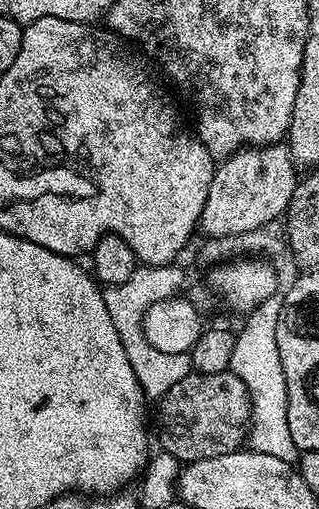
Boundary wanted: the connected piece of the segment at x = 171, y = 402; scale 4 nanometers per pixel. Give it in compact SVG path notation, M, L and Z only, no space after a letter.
M230 369L220 374L193 372L186 375L160 397L157 406L160 406L156 410L156 422L160 425L159 449L176 457L181 464L222 456L245 445L246 435L249 433L249 418L252 414L251 400L248 397L246 384Z

